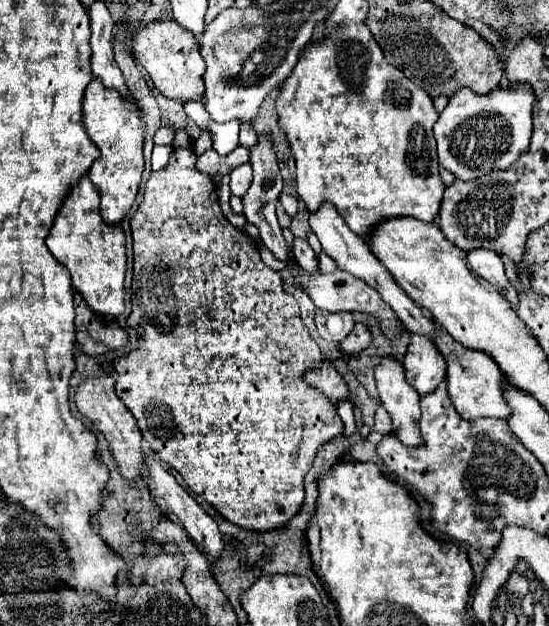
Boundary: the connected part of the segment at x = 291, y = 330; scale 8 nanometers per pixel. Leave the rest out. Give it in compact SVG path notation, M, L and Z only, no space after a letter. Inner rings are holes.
M176 148L170 156L168 166L152 176L144 188L144 200L134 212L130 226L134 236L134 278L132 278L132 312L128 316L128 326L138 330L140 346L136 350L126 352L124 356L114 358L114 370L118 372L116 378L116 394L138 420L144 440L150 444L154 452L160 454L164 462L174 466L190 490L210 502L226 520L248 528L248 530L272 530L286 524L300 508L304 500L304 476L312 466L316 450L320 444L332 440L342 432L342 420L336 414L336 406L328 404L320 392L308 388L302 380L302 374L308 366L316 366L322 360L318 344L310 338L308 328L304 326L298 302L292 294L284 292L282 278L276 270L268 268L258 252L258 244L244 232L232 226L220 210L216 184L208 174L200 174L196 170L196 154L186 148Z

